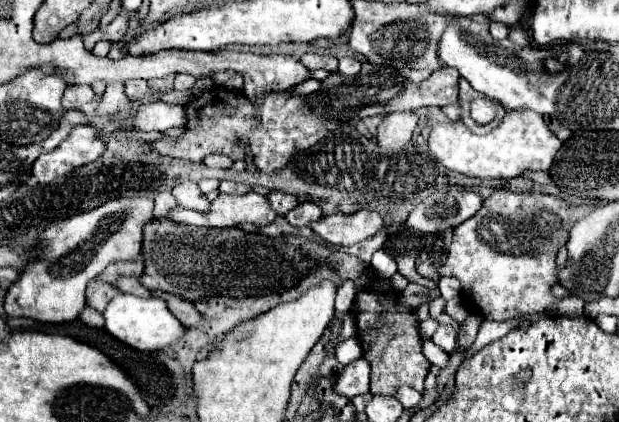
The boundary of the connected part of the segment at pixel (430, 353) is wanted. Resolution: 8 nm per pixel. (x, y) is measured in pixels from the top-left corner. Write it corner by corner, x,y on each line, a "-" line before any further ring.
430,339
428,341
424,341
424,345
422,345
422,351
424,351
424,355
428,357
428,361
432,363
432,365
438,365
438,367
444,367
446,363
448,363
448,355
438,347
438,345
434,345

